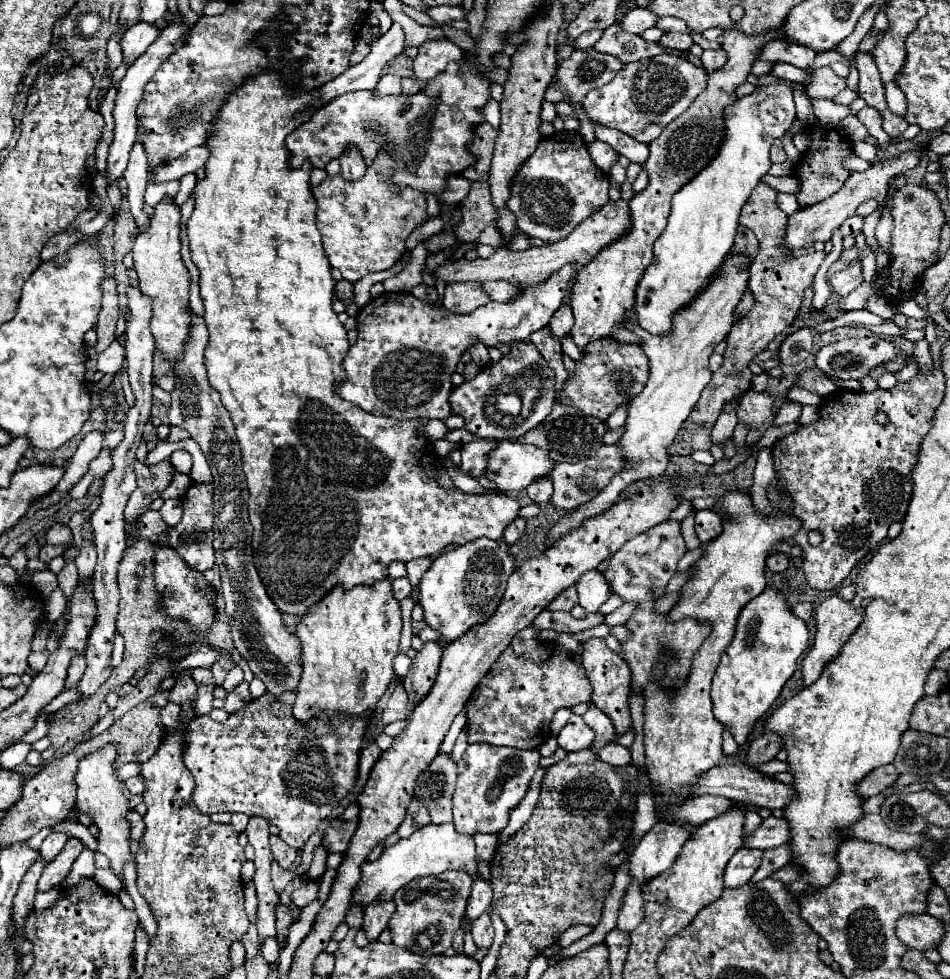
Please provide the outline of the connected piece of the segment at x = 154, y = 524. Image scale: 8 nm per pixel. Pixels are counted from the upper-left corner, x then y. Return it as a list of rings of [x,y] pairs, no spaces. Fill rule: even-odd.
[[[147,511],[137,521],[136,539],[154,539],[167,531],[168,525],[162,520],[159,511]]]

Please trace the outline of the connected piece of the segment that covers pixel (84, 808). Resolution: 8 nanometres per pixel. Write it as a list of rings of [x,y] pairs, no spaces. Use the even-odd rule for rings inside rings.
[[[107,743],[105,747],[85,755],[79,761],[79,769],[75,775],[75,785],[77,785],[77,801],[75,801],[75,811],[85,813],[93,819],[93,823],[99,829],[97,835],[97,851],[109,857],[111,861],[111,871],[121,879],[123,883],[123,867],[129,863],[135,855],[131,851],[131,825],[127,821],[127,813],[131,811],[129,799],[131,791],[127,789],[125,781],[119,779],[119,769],[115,767],[117,761],[117,745]]]

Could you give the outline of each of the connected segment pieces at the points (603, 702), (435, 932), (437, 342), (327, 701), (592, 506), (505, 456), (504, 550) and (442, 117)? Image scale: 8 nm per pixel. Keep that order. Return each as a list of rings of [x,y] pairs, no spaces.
[[[601,637],[587,639],[583,659],[585,659],[585,673],[593,687],[593,697],[591,697],[593,705],[601,709],[613,721],[615,733],[619,737],[625,735],[631,729],[631,713],[629,713],[629,703],[627,703],[629,691],[631,691],[631,671],[627,663],[617,653],[613,653]]]
[[[445,871],[439,875],[417,877],[405,887],[401,887],[393,895],[397,911],[389,919],[389,931],[393,935],[393,943],[423,957],[445,953],[451,947],[453,933],[461,925],[471,883],[473,877],[465,871]]]
[[[567,263],[559,271],[555,271],[549,279],[533,285],[525,285],[517,297],[507,303],[487,303],[469,315],[455,315],[445,307],[435,309],[431,303],[425,303],[411,293],[383,293],[381,297],[369,301],[359,309],[357,315],[357,343],[349,347],[349,353],[343,361],[343,369],[347,379],[337,385],[337,393],[341,399],[347,399],[361,409],[373,415],[389,415],[397,419],[445,419],[451,415],[449,393],[451,393],[451,375],[461,359],[461,353],[471,347],[475,339],[481,339],[487,347],[511,341],[525,341],[529,335],[549,323],[553,311],[563,303],[567,295],[573,273],[577,271],[577,263]]]
[[[385,577],[375,585],[357,585],[345,591],[335,585],[325,599],[311,605],[295,627],[295,635],[301,641],[301,681],[297,687],[297,699],[293,703],[293,715],[307,723],[311,717],[323,717],[333,713],[363,715],[375,711],[377,701],[395,677],[393,659],[399,653],[399,633],[401,633],[401,603],[393,595],[391,579]]]
[[[733,255],[725,263],[721,275],[713,281],[711,287],[705,289],[703,295],[699,295],[695,301],[685,305],[673,315],[673,327],[667,335],[651,335],[639,325],[637,311],[631,309],[627,313],[629,319],[625,319],[625,327],[631,329],[641,339],[641,349],[649,357],[649,381],[645,389],[629,403],[627,421],[625,421],[625,433],[615,443],[625,459],[625,467],[617,471],[607,487],[599,491],[593,499],[583,503],[581,507],[573,509],[565,517],[561,517],[547,535],[547,545],[555,545],[563,535],[579,529],[587,519],[597,517],[611,509],[615,503],[621,501],[621,493],[625,487],[637,481],[645,479],[659,479],[667,465],[669,465],[669,445],[675,441],[679,429],[683,427],[683,421],[693,411],[693,405],[697,403],[701,391],[711,381],[711,371],[707,365],[709,355],[713,353],[715,345],[727,337],[733,325],[733,309],[739,303],[747,281],[749,281],[749,259],[743,255]]]
[[[505,439],[487,453],[485,477],[499,491],[521,491],[533,479],[547,477],[553,465],[545,449]]]
[[[479,537],[461,547],[441,553],[423,573],[419,583],[419,603],[425,611],[427,625],[441,633],[443,643],[451,643],[469,627],[483,623],[499,605],[507,587],[507,577],[513,569],[515,559],[503,539],[493,541],[489,537]]]
[[[461,61],[451,63],[441,75],[437,75],[437,79],[433,79],[433,83],[427,83],[423,91],[411,97],[373,99],[369,91],[345,93],[325,107],[319,107],[307,123],[287,135],[285,145],[292,154],[289,164],[296,169],[309,159],[313,167],[325,167],[327,161],[341,155],[341,149],[355,143],[361,145],[361,153],[369,165],[373,155],[377,155],[385,141],[389,141],[395,147],[397,159],[393,183],[399,189],[413,187],[423,193],[431,191],[439,195],[449,173],[461,173],[469,163],[473,163],[473,155],[469,155],[465,147],[471,141],[473,127],[483,121],[483,115],[479,115],[477,109],[489,99],[489,83],[491,81],[477,75],[475,69],[469,69],[465,61]]]

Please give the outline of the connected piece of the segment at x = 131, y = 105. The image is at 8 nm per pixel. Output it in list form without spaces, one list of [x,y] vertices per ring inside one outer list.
[[[177,17],[175,23],[171,23],[169,27],[165,27],[165,29],[161,31],[161,35],[157,37],[157,41],[151,43],[151,45],[147,47],[147,51],[135,59],[135,63],[127,69],[127,75],[125,75],[125,77],[121,79],[121,83],[119,83],[117,97],[115,97],[115,109],[113,109],[113,117],[115,117],[113,135],[115,135],[115,139],[113,139],[113,143],[111,143],[111,147],[109,147],[109,157],[107,157],[107,181],[109,181],[109,183],[115,181],[115,179],[119,179],[119,177],[123,175],[125,167],[127,167],[129,153],[131,153],[131,147],[133,147],[135,135],[137,135],[137,115],[135,115],[135,111],[137,111],[137,105],[139,105],[139,101],[141,101],[143,87],[145,87],[145,83],[149,83],[149,79],[155,75],[155,71],[159,69],[159,65],[175,51],[175,49],[173,49],[173,43],[181,37],[183,31],[185,31],[183,21],[181,21],[181,17]]]

